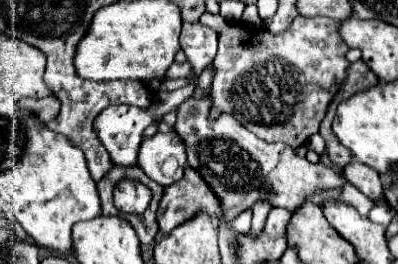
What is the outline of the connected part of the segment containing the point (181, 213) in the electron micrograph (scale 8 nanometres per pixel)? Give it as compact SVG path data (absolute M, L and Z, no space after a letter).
M187 168L185 176L177 184L163 190L163 198L157 208L159 234L169 234L177 224L193 218L199 210L209 212L213 218L221 218L219 202L209 186L193 168Z

